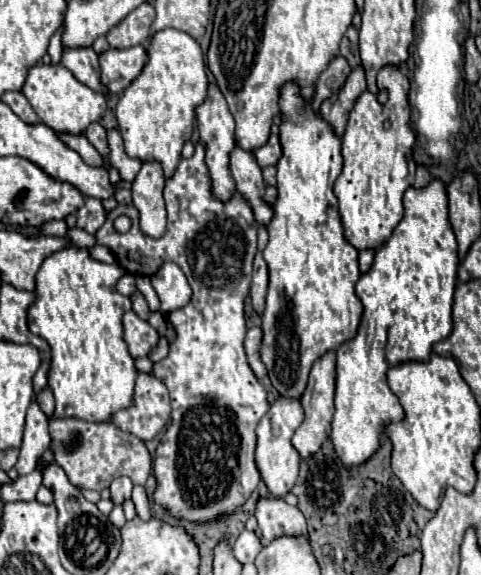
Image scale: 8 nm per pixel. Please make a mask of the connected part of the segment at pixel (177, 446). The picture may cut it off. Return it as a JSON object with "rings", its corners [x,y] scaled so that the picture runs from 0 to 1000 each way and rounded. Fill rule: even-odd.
{"rings":[[[420,247],[407,250],[407,264],[403,264],[399,275],[391,275],[391,278],[378,275],[378,278],[374,278],[366,299],[362,299],[362,303],[349,310],[349,317],[345,317],[341,341],[345,341],[345,365],[349,365],[349,397],[345,397],[341,410],[333,410],[333,414],[312,414],[312,410],[304,410],[304,407],[291,400],[291,390],[287,390],[287,365],[283,365],[279,358],[258,358],[258,355],[249,355],[249,358],[241,358],[233,369],[225,369],[220,390],[200,403],[200,414],[204,414],[204,424],[212,424],[212,428],[220,428],[220,431],[229,431],[229,435],[237,438],[245,459],[249,459],[266,477],[316,480],[341,456],[366,456],[366,459],[383,470],[383,477],[387,477],[387,483],[391,483],[391,494],[395,494],[395,501],[399,501],[399,522],[395,522],[387,532],[378,532],[378,536],[370,536],[370,539],[345,546],[345,550],[349,550],[349,560],[358,563],[358,570],[362,570],[362,577],[366,577],[366,588],[362,588],[362,595],[353,598],[349,619],[345,619],[341,626],[324,630],[320,640],[316,640],[316,654],[328,657],[328,661],[337,661],[337,664],[345,668],[345,675],[349,675],[349,682],[353,682],[353,699],[358,699],[358,734],[353,734],[353,744],[341,751],[341,758],[337,758],[337,765],[333,765],[333,772],[328,772],[328,779],[324,779],[320,828],[324,828],[324,835],[328,835],[333,845],[328,845],[324,856],[320,856],[320,870],[324,870],[328,877],[337,877],[341,883],[349,883],[349,890],[353,890],[358,897],[387,901],[387,904],[432,908],[432,904],[445,904],[453,894],[462,894],[462,890],[482,890],[482,887],[491,887],[499,877],[507,877],[507,870],[528,856],[528,849],[532,849],[536,838],[541,838],[541,821],[536,821],[532,803],[528,803],[528,779],[532,779],[532,755],[528,755],[528,748],[532,748],[541,727],[545,727],[545,723],[553,720],[553,713],[557,713],[557,696],[553,696],[553,678],[549,678],[545,668],[532,661],[528,647],[520,643],[520,637],[516,637],[516,630],[511,630],[511,616],[507,616],[507,602],[503,602],[507,584],[511,584],[507,522],[511,522],[516,504],[520,504],[524,452],[528,452],[528,442],[532,442],[532,400],[536,400],[536,393],[528,393],[528,390],[532,390],[532,379],[528,379],[528,372],[524,372],[524,362],[520,362],[516,348],[511,348],[499,334],[486,334],[486,337],[478,341],[478,348],[453,348],[453,344],[445,341],[437,299],[432,299],[428,282],[424,282],[424,250],[420,250]],[[249,372],[266,372],[266,376],[274,379],[274,397],[270,397],[258,410],[245,410],[245,403],[241,403],[237,393],[233,393],[237,379],[249,376]]]}

